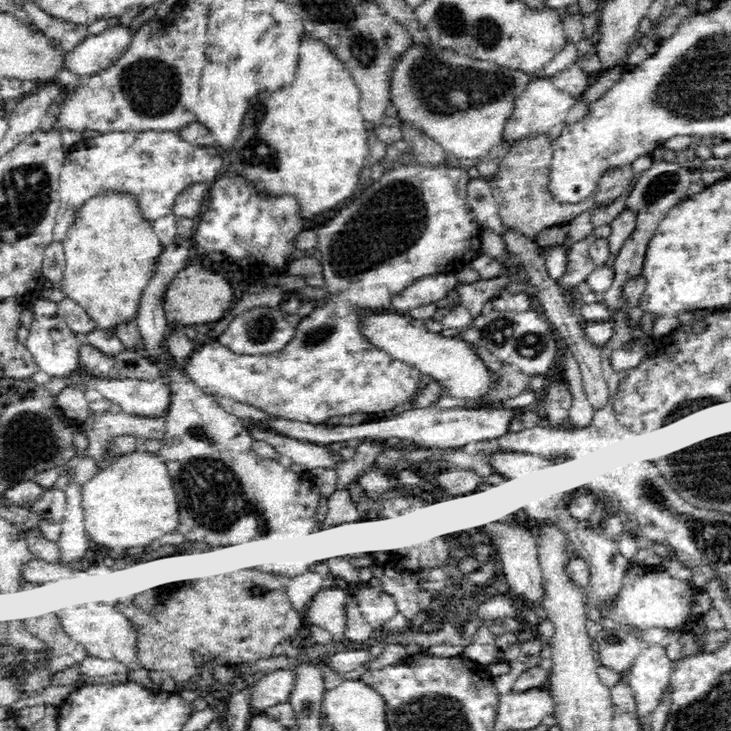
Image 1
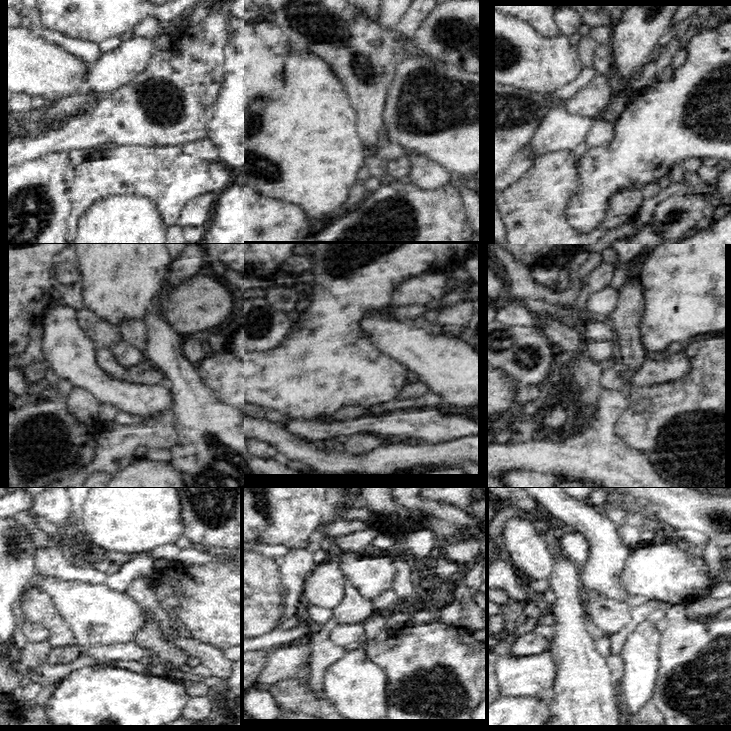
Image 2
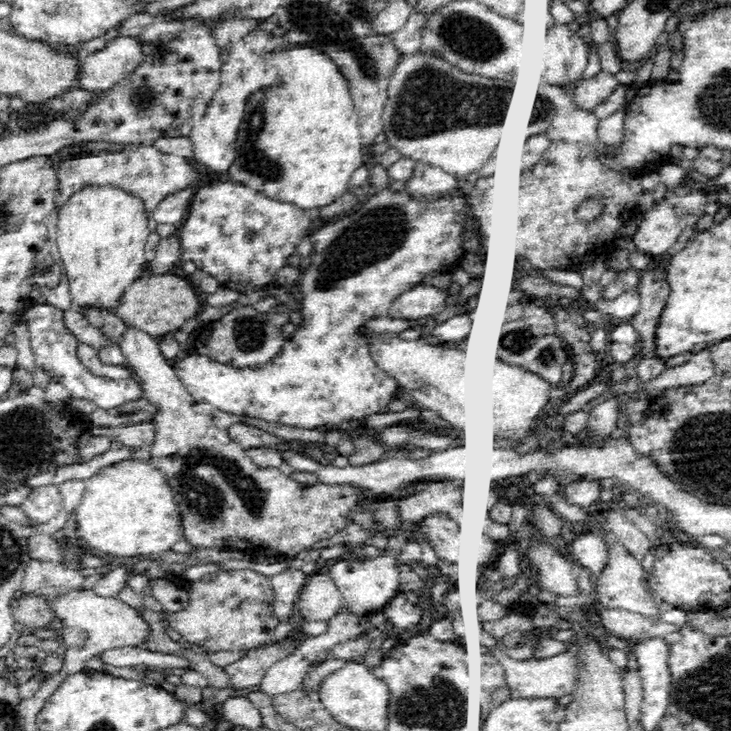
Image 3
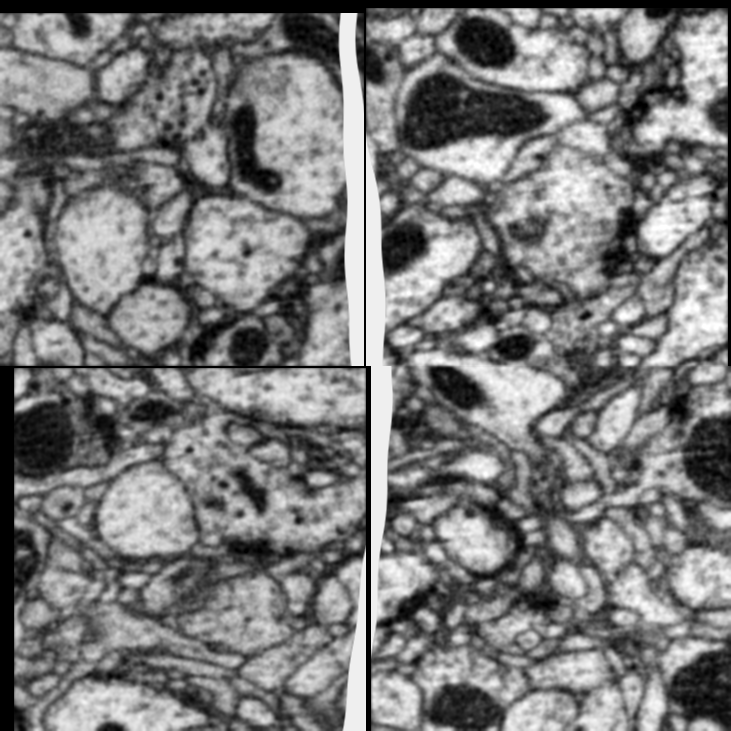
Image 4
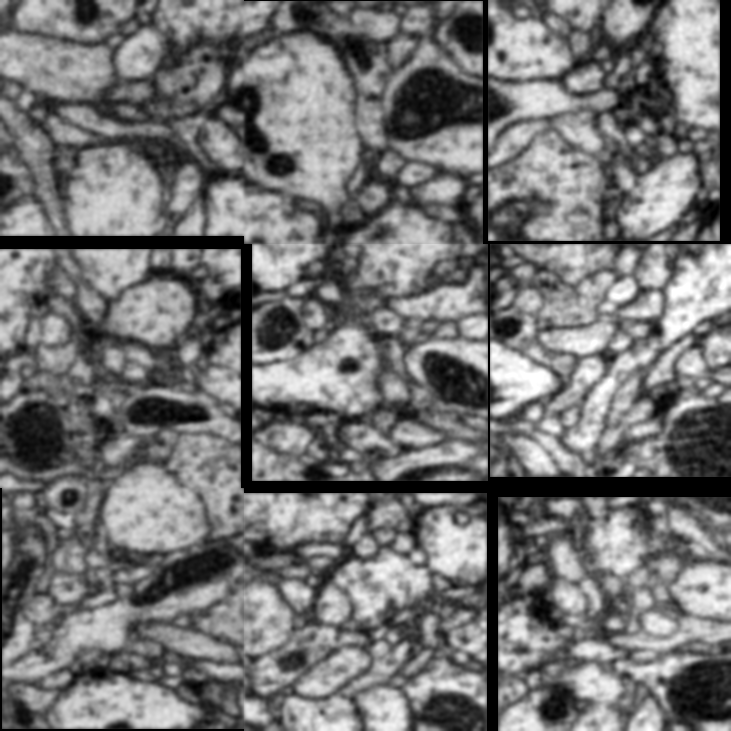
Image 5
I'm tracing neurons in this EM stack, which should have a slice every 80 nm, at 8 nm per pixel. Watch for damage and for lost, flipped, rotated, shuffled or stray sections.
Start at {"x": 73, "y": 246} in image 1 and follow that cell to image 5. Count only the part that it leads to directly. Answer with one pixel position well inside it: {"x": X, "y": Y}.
{"x": 114, "y": 199}

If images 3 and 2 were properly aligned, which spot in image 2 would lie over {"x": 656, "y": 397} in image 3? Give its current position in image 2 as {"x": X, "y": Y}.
{"x": 638, "y": 395}

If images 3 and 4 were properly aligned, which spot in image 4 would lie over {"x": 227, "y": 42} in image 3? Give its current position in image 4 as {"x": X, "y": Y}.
{"x": 221, "y": 55}

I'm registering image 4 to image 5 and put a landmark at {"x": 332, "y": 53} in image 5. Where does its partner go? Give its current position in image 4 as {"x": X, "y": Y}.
{"x": 327, "y": 65}

